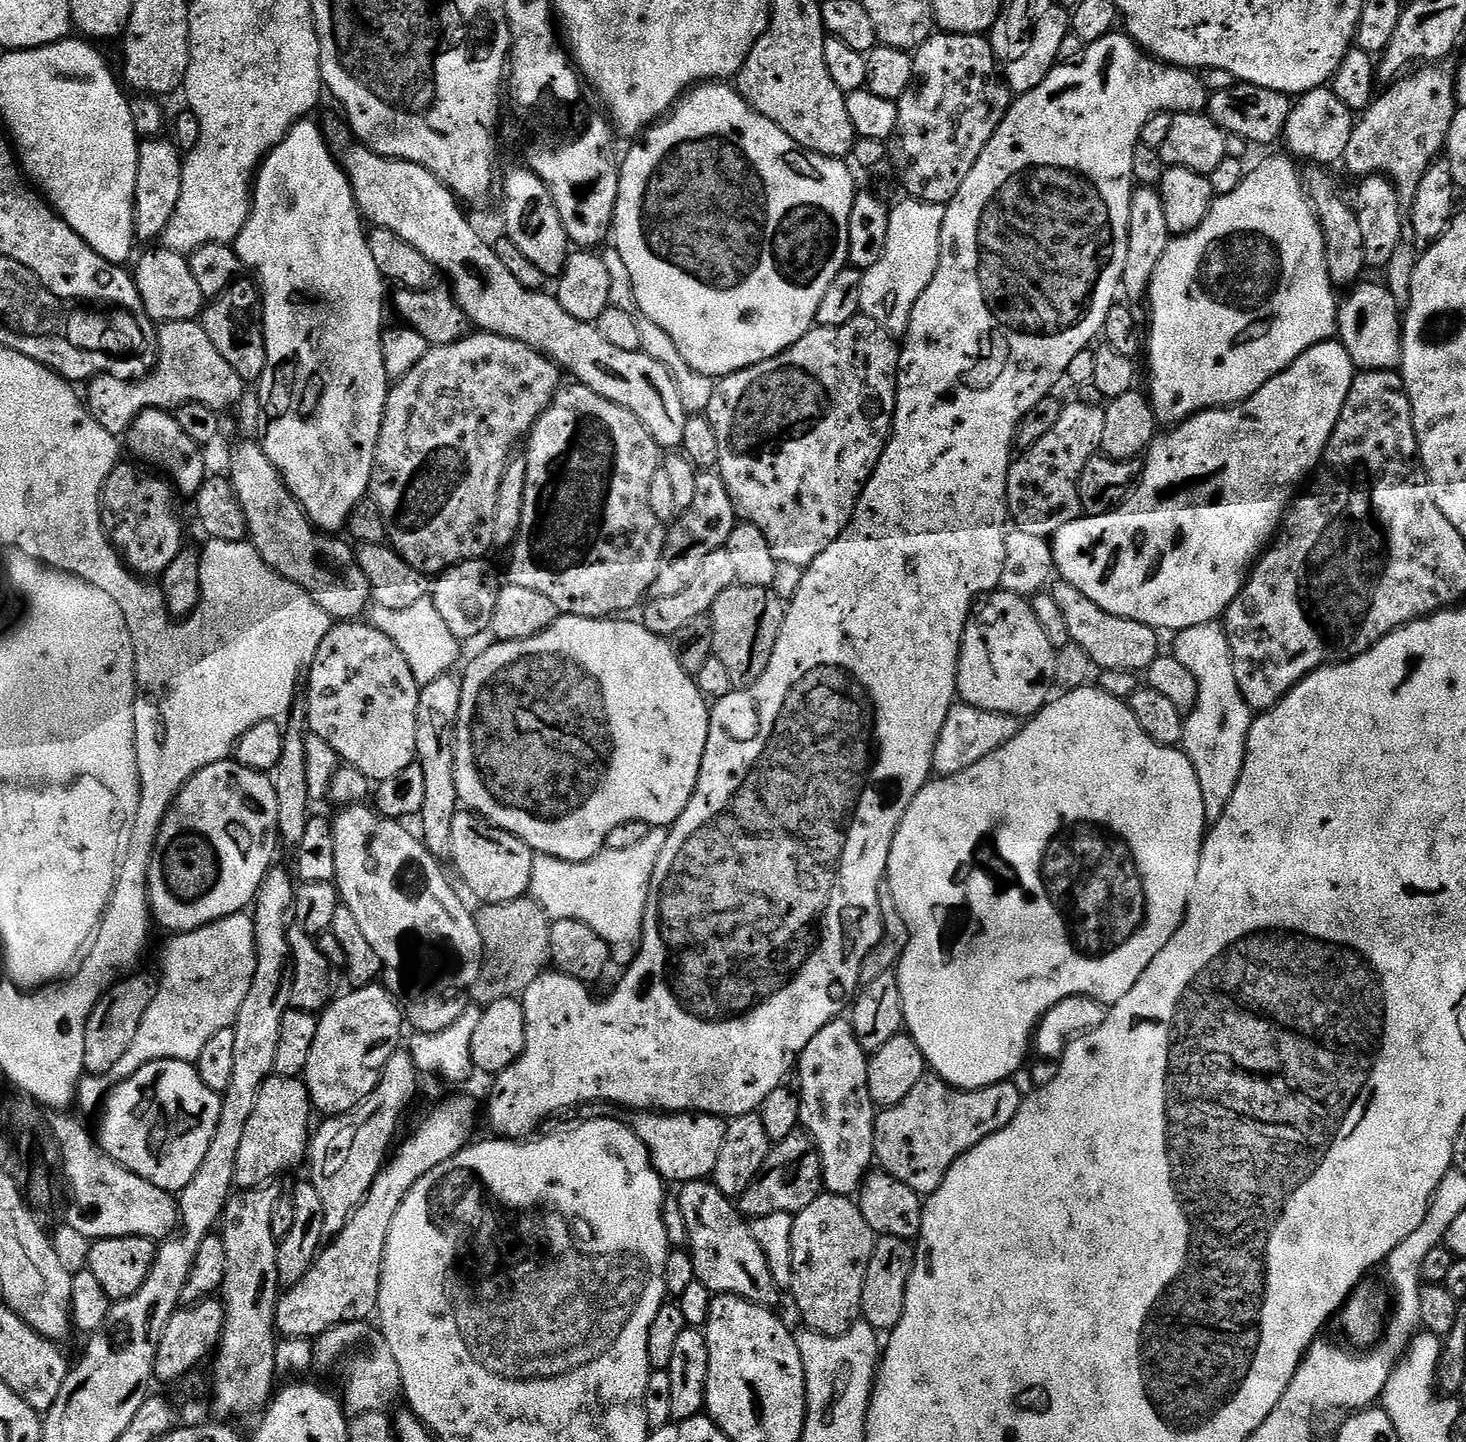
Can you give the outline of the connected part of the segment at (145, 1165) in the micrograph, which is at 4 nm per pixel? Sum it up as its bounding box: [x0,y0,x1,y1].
[98,1060,221,1194]

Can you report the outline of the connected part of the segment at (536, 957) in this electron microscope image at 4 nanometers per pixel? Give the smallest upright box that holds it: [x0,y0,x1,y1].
[470,898,553,1006]

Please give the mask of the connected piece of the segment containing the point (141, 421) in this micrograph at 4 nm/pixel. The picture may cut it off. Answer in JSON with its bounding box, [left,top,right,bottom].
[126,408,206,497]

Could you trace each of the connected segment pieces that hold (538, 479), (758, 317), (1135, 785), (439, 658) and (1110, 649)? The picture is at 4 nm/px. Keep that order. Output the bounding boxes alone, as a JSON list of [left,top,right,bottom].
[[506,382,666,618],[614,82,858,378],[886,686,1208,1088],[370,598,461,686],[1050,579,1161,674]]

